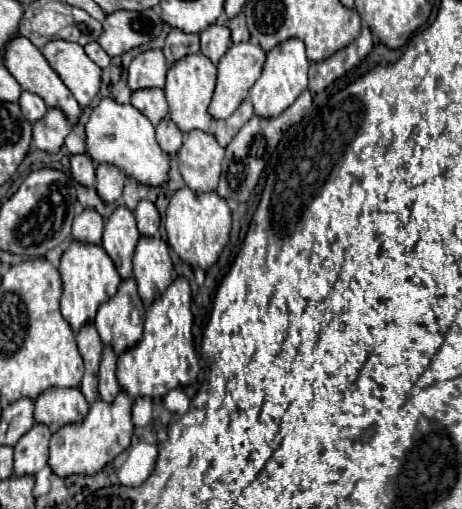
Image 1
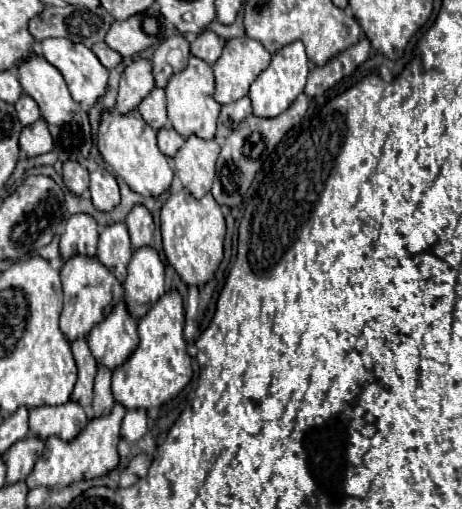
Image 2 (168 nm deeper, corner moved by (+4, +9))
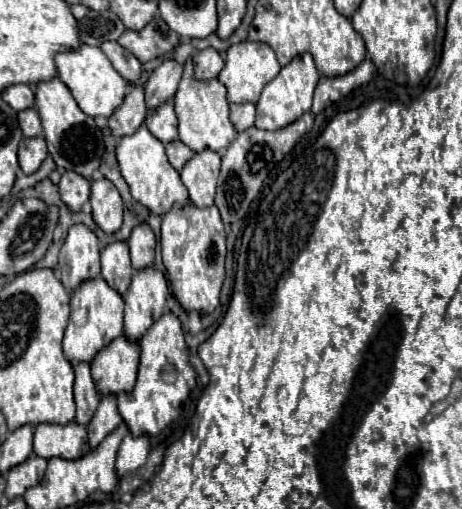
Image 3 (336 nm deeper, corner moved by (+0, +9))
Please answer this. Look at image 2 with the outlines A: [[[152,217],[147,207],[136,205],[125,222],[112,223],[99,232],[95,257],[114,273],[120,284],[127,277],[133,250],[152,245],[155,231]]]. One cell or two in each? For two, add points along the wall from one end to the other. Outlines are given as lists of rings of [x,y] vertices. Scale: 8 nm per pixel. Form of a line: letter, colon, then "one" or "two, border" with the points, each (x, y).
A: two, border (125, 222), (129, 236), (133, 249)

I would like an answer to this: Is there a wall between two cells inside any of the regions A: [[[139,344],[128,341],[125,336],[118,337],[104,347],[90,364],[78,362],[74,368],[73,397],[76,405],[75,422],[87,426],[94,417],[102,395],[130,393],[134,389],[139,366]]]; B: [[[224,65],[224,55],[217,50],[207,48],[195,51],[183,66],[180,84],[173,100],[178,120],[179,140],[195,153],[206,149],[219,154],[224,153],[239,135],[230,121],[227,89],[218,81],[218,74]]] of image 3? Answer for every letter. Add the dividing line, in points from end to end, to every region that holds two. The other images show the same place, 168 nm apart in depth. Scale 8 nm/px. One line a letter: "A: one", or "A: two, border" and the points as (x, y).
A: two, border (90, 364), (90, 376), (93, 385), (101, 395)
B: two, border (191, 58), (192, 74), (198, 80), (217, 78)

